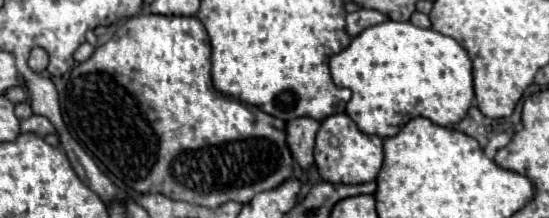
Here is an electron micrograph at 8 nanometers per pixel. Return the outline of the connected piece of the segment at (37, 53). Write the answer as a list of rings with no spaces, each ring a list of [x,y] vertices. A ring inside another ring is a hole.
[[[34,48],[32,52],[30,52],[30,60],[28,60],[28,66],[34,70],[34,72],[42,72],[42,70],[46,70],[46,66],[48,66],[48,52],[44,50],[44,48]]]

